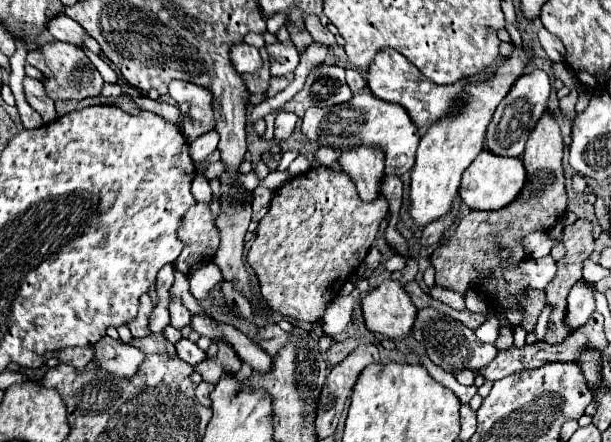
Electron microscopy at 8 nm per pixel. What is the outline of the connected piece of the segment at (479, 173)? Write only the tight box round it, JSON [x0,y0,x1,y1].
[460,150,526,210]

